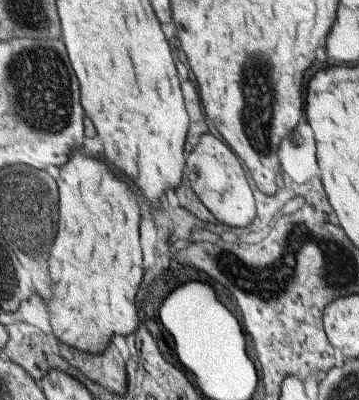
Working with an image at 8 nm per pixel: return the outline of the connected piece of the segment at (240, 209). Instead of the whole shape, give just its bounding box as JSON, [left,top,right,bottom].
[184,133,254,228]

